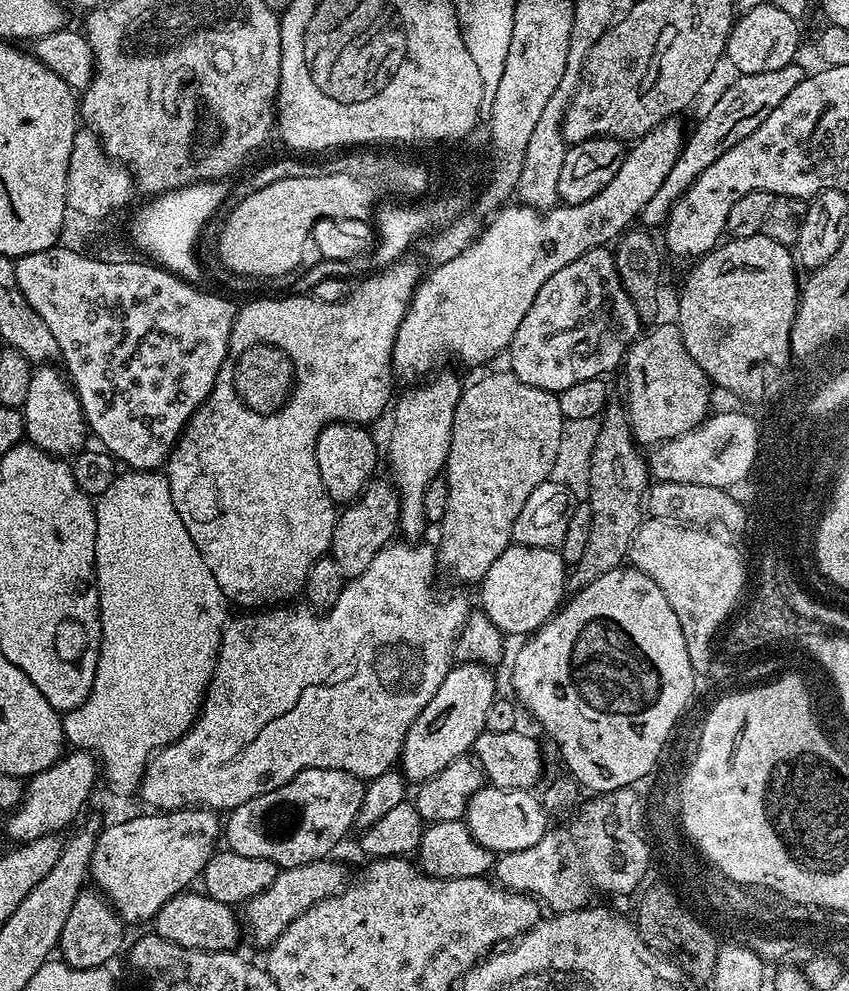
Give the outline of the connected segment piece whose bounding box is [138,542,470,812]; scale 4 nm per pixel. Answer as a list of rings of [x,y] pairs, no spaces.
[[[392,542],[381,548],[374,562],[370,562],[370,566],[362,570],[362,574],[351,577],[345,583],[342,594],[338,594],[338,602],[334,602],[334,606],[323,614],[307,603],[288,602],[283,606],[249,611],[247,614],[240,614],[244,616],[237,620],[232,618],[225,623],[224,633],[220,635],[216,665],[196,721],[186,730],[186,734],[182,734],[182,738],[160,749],[144,768],[138,796],[152,807],[149,809],[170,812],[189,806],[203,806],[209,810],[231,810],[250,802],[250,798],[258,798],[270,790],[278,790],[278,786],[286,786],[286,782],[302,774],[302,770],[311,768],[342,770],[365,782],[383,772],[393,771],[414,718],[418,718],[418,714],[426,710],[426,702],[430,702],[430,698],[438,694],[438,686],[442,686],[448,669],[453,667],[456,639],[470,615],[468,600],[462,593],[435,592],[432,589],[432,583],[436,580],[436,568],[438,569],[438,552],[433,545],[431,548],[428,544],[420,544],[424,542],[396,543]]]

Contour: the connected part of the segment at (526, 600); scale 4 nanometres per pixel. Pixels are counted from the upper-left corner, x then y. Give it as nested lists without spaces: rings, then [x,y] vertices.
[[[511,543],[506,550],[502,550],[502,554],[498,554],[490,570],[486,570],[486,574],[478,581],[479,607],[505,637],[524,638],[537,632],[556,615],[565,599],[564,584],[566,588],[569,580],[566,565],[557,549],[531,548]]]

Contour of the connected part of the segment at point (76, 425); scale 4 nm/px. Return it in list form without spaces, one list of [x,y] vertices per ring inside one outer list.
[[[56,366],[33,367],[29,394],[22,407],[24,435],[27,443],[37,444],[43,452],[68,458],[89,443],[87,440],[90,440],[90,433],[76,389],[70,386],[65,373],[59,367],[52,367]]]

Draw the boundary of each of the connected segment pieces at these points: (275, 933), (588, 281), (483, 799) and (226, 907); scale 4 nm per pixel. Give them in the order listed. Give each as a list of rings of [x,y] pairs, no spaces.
[[[332,859],[315,860],[281,870],[269,888],[262,890],[253,900],[243,905],[242,916],[246,921],[247,931],[248,928],[252,931],[252,936],[258,943],[271,946],[294,918],[298,918],[310,906],[342,891],[349,883],[350,875],[348,876],[347,870],[338,861]]]
[[[607,247],[586,250],[582,258],[574,258],[570,266],[562,266],[558,274],[542,282],[534,302],[530,302],[530,310],[526,310],[526,318],[522,318],[518,330],[514,330],[514,338],[506,349],[507,367],[519,380],[526,382],[526,386],[538,386],[559,394],[577,382],[607,377],[607,372],[615,368],[617,371],[641,332],[641,318],[618,278],[615,255]]]
[[[479,788],[470,798],[466,813],[470,834],[474,834],[476,841],[494,854],[526,850],[534,846],[534,842],[538,842],[538,838],[550,830],[548,819],[550,816],[541,797],[527,788]]]
[[[185,890],[170,898],[170,902],[166,902],[162,910],[158,910],[154,918],[155,924],[155,935],[166,938],[178,946],[203,952],[233,951],[240,940],[240,928],[242,932],[242,920],[237,909],[231,904],[223,904],[210,898],[200,890]]]

